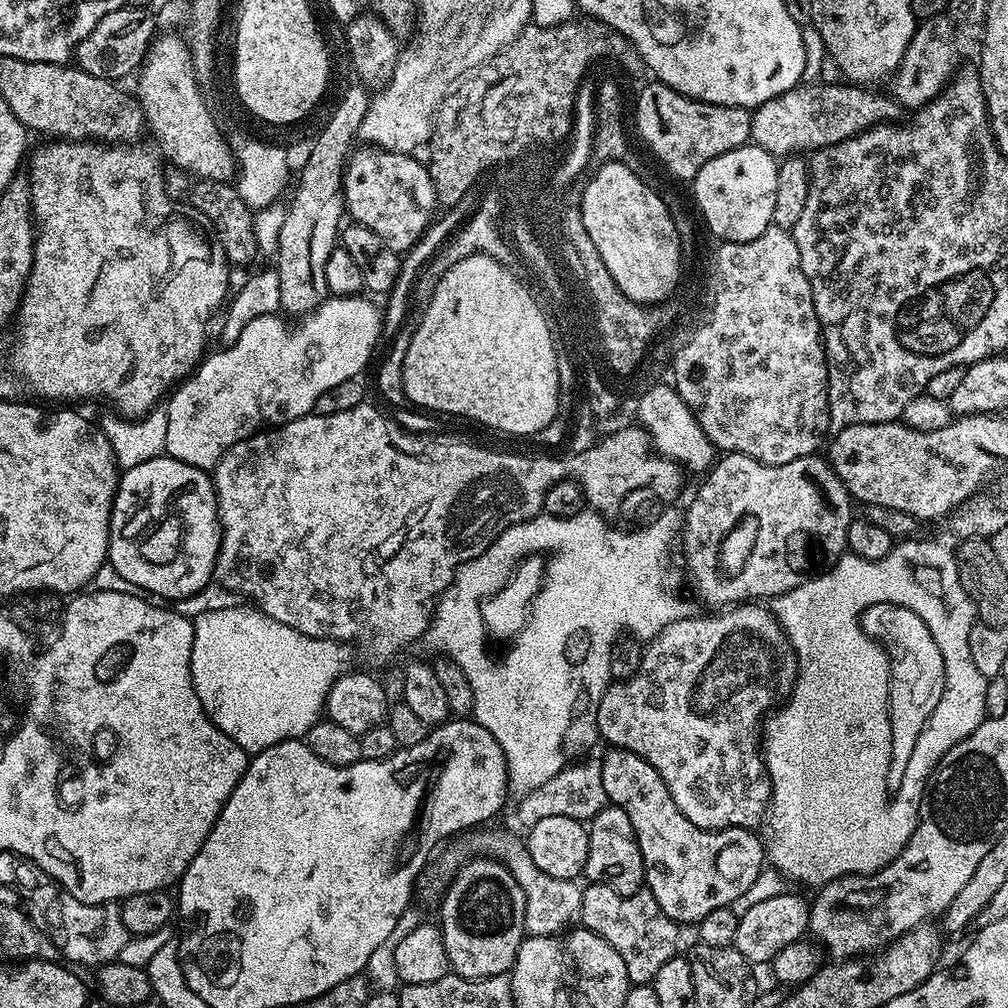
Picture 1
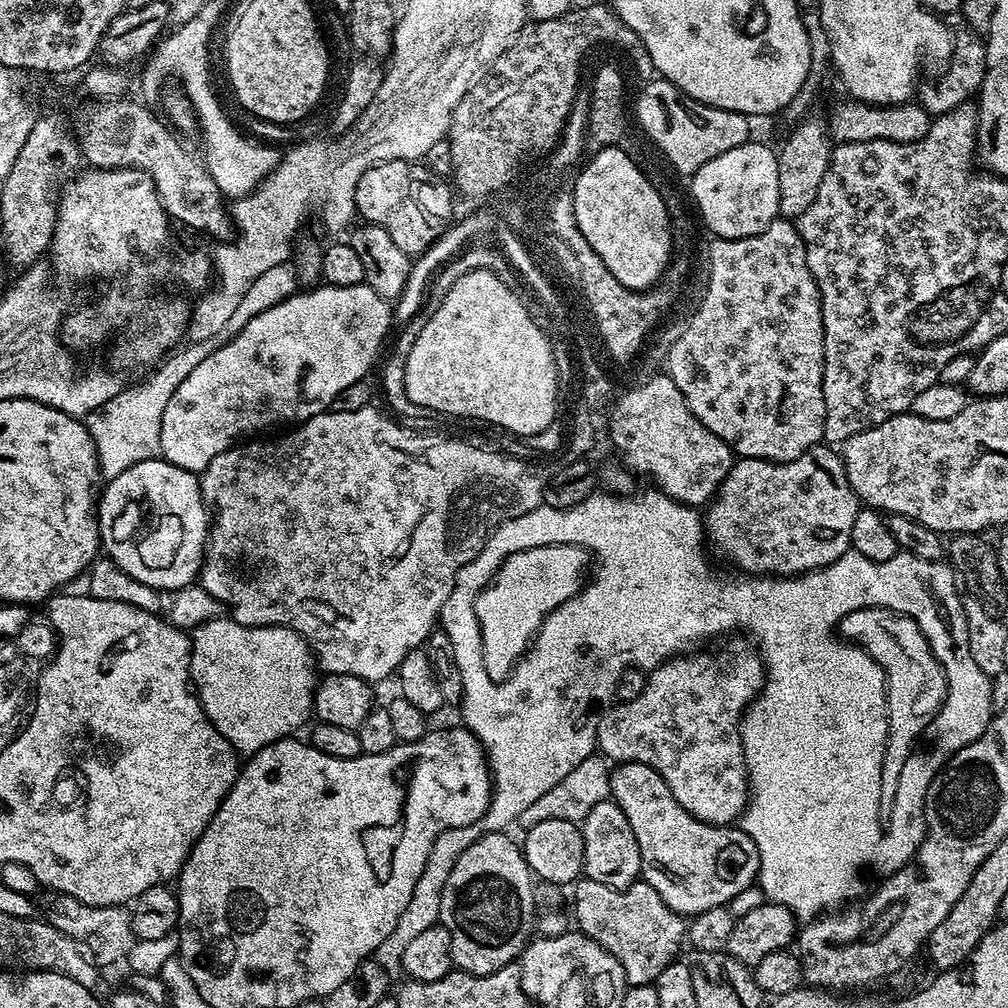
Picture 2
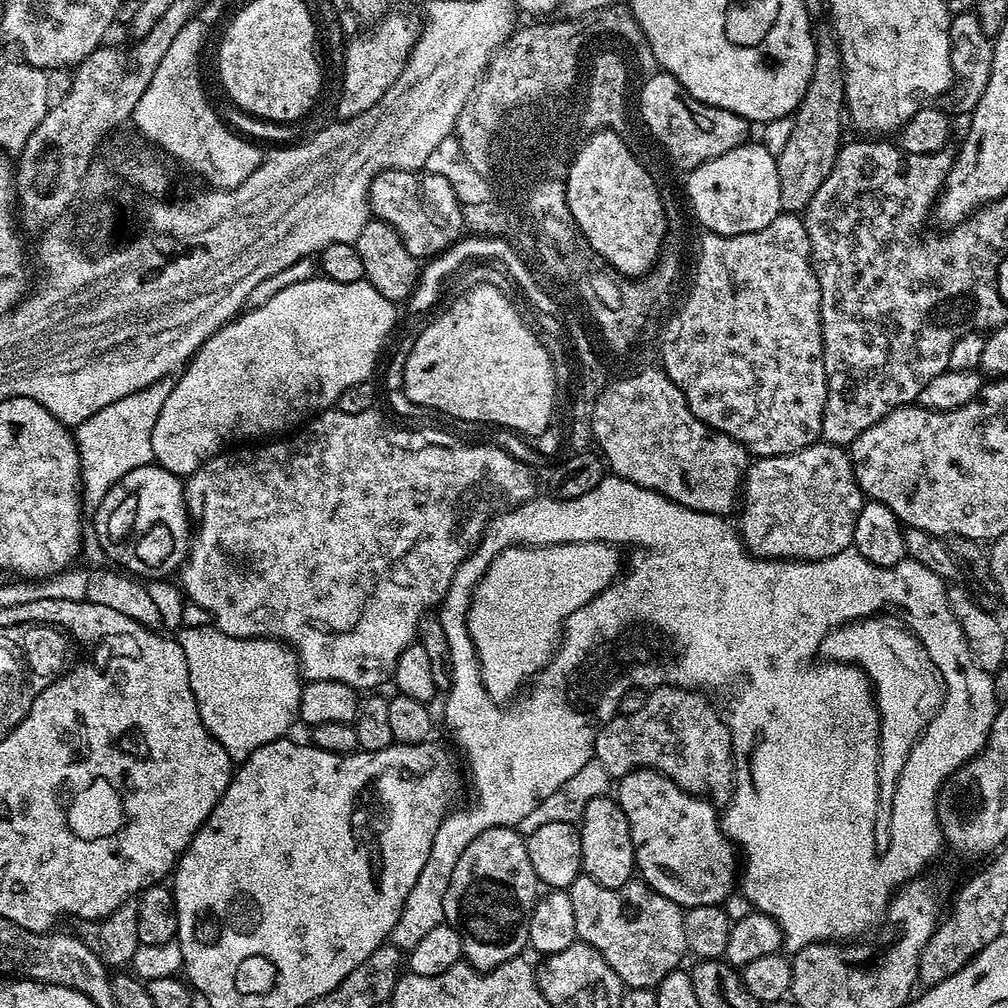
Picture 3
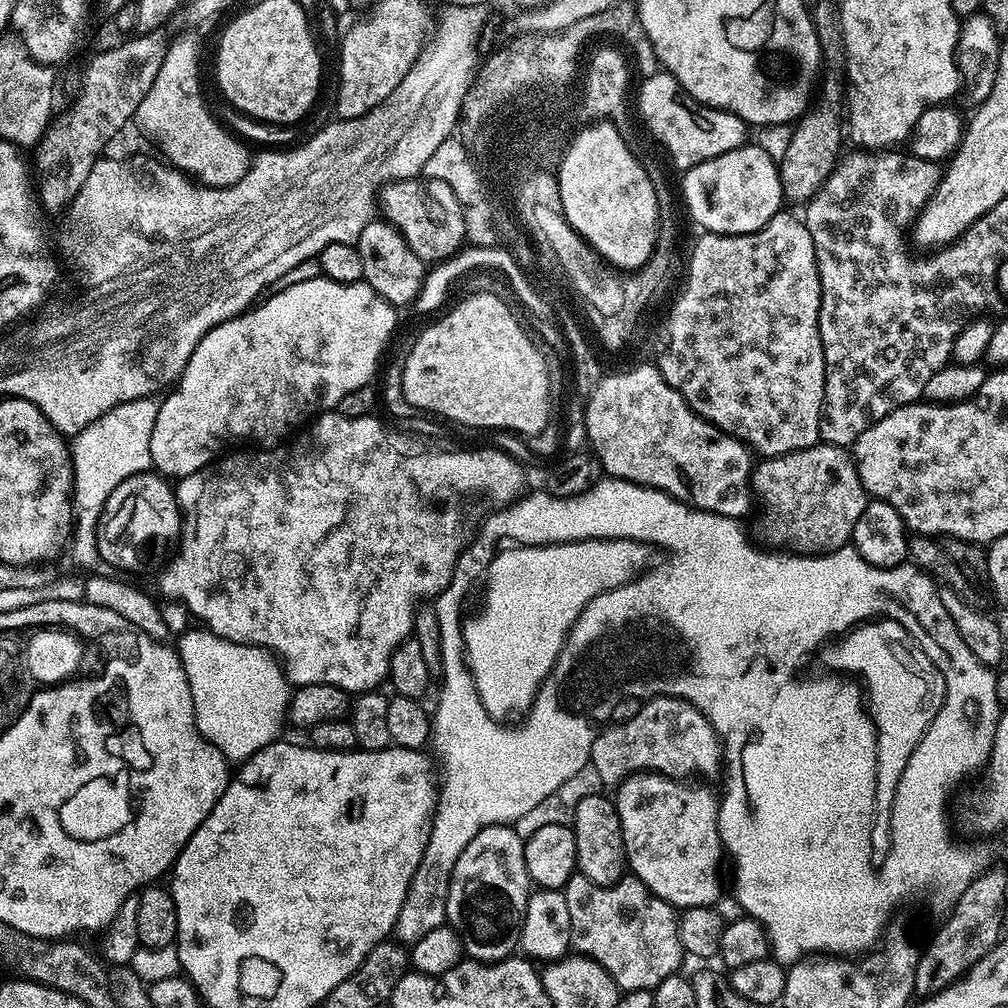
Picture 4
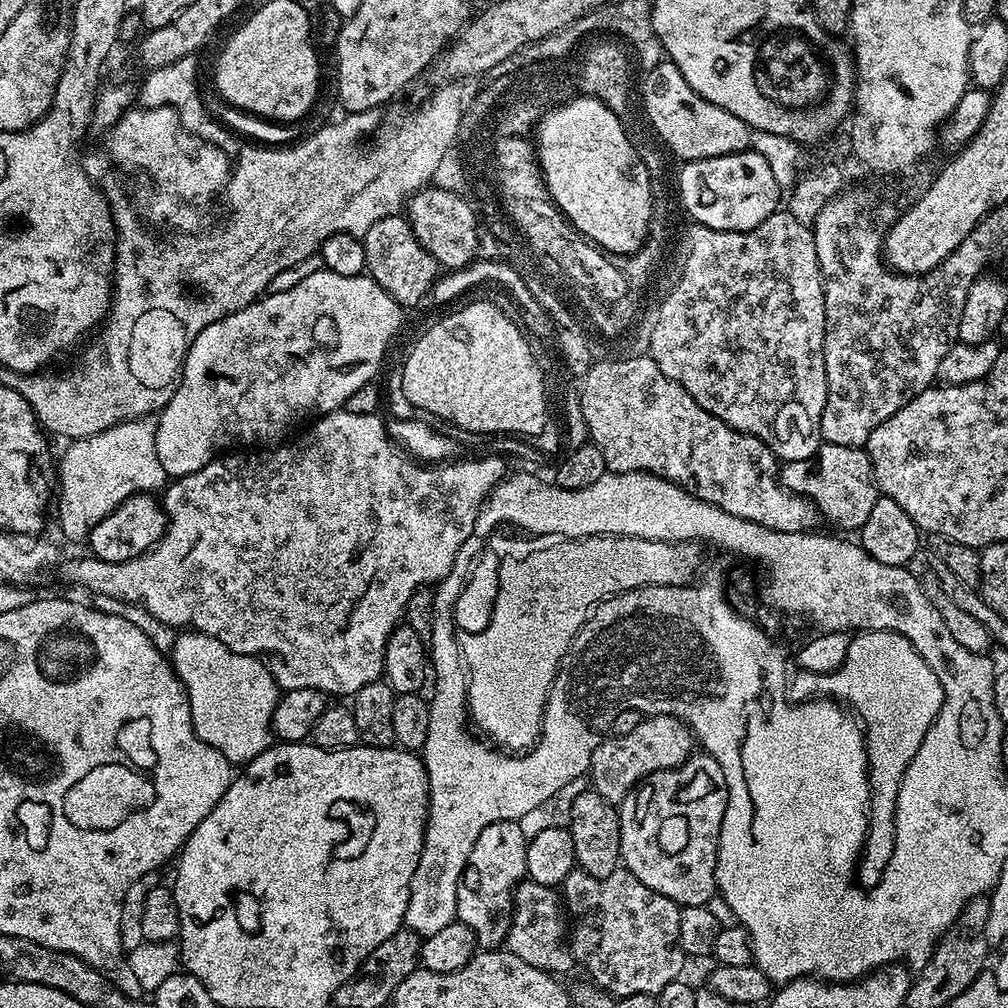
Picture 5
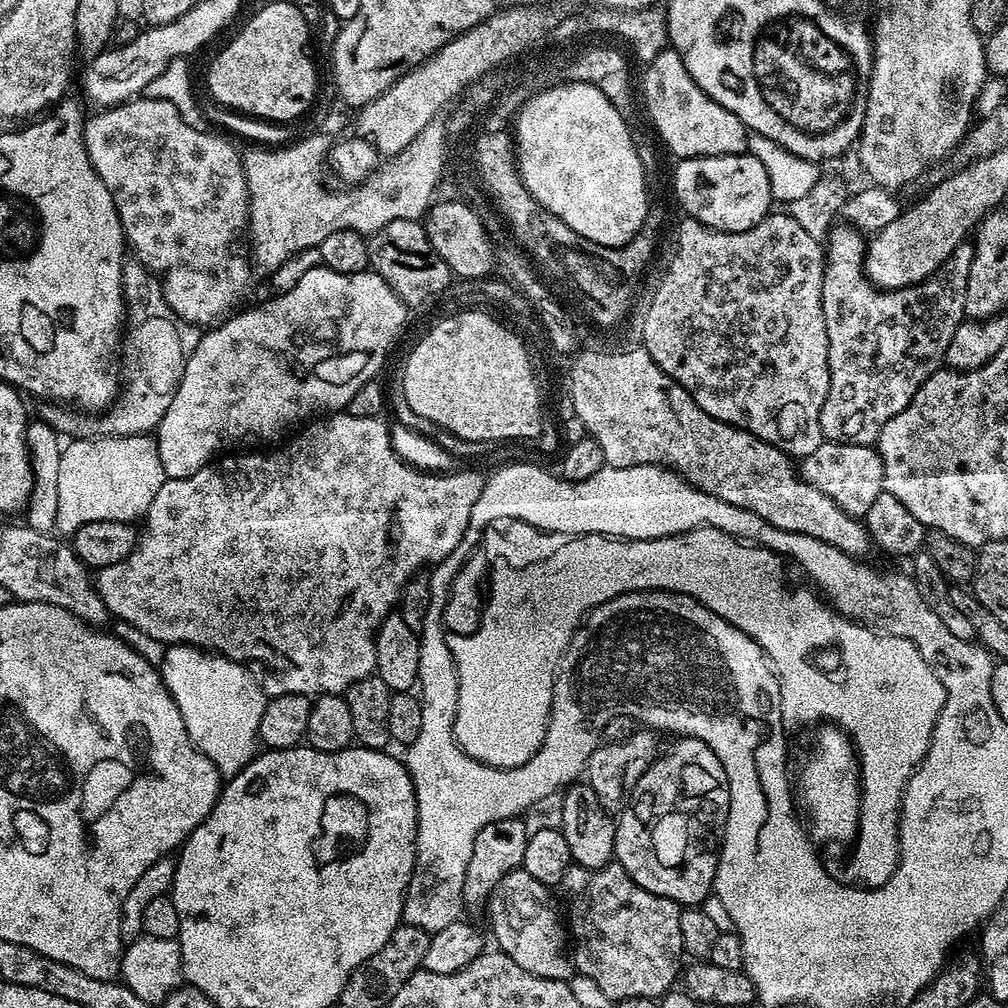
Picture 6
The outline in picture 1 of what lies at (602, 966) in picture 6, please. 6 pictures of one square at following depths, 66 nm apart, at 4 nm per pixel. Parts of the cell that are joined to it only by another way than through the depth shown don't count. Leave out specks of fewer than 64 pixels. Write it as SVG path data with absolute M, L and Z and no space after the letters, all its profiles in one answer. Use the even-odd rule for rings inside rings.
M589 883L587 887L582 891L580 924L618 950L618 958L626 962L629 985L651 984L664 963L677 955L681 929L676 921L668 917L647 890L623 896L610 890L610 886Z

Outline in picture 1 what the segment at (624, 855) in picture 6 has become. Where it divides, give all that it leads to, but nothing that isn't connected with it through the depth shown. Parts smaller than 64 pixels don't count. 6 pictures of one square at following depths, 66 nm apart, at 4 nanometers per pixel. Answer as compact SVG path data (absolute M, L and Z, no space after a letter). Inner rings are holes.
M609 747L608 753L600 760L602 770L602 786L606 786L609 801L620 808L630 818L634 826L634 834L638 838L638 846L642 850L644 859L644 882L647 891L654 894L658 906L677 925L695 925L710 910L718 910L731 906L738 898L738 894L746 894L748 887L754 883L754 878L762 871L766 864L766 844L763 839L756 837L755 831L746 828L699 828L674 806L674 798L670 798L670 790L666 782L638 754L627 752L625 748Z

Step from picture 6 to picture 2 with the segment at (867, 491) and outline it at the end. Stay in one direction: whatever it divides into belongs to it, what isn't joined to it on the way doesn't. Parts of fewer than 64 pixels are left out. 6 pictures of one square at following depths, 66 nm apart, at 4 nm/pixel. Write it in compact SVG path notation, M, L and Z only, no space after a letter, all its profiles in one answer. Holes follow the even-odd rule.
M817 446L798 458L783 462L737 459L714 499L707 505L708 513L705 511L702 519L711 551L725 556L736 570L750 576L791 578L830 566L850 551L850 530L854 530L854 518L861 507L861 501L857 500L846 478L841 453L828 446Z

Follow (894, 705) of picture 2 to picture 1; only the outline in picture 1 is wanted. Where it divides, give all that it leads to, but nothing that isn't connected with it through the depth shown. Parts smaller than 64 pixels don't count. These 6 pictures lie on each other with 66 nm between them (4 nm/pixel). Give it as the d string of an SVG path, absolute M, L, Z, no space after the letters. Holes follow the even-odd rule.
M875 604L860 613L860 629L884 647L888 654L890 687L888 717L892 723L892 757L888 763L888 786L895 790L909 775L916 755L918 734L928 725L944 689L944 663L939 639L914 610L901 604Z

